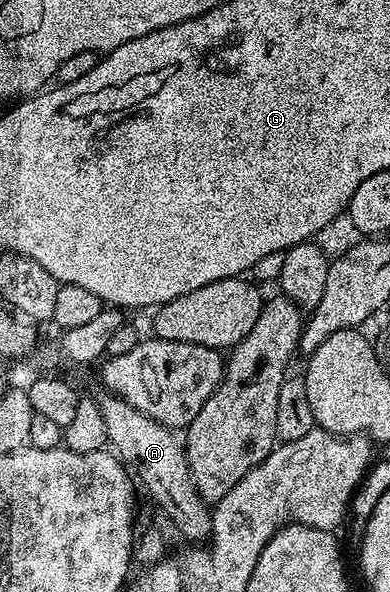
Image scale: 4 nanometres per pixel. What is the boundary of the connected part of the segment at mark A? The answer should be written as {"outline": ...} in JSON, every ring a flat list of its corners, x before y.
{"outline":[[103,394,98,397,101,419,105,424,107,444,113,449,114,455,123,461,133,473,134,479,151,495,151,500,171,519,171,524,187,539,187,542,203,542,211,534,211,508,206,500,199,497,199,492,193,486,193,480,187,466,187,453,174,431,165,427,161,422,149,418,149,414,141,414,133,406,129,406,120,396]]}

